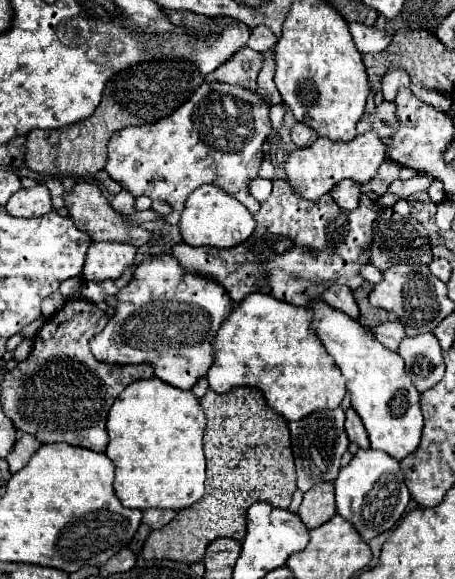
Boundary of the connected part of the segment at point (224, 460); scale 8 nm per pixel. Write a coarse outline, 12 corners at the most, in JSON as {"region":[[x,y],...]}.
{"region":[[261,391],[199,399],[205,495],[143,559],[201,561],[243,541],[247,509],[297,489],[287,421]]}

